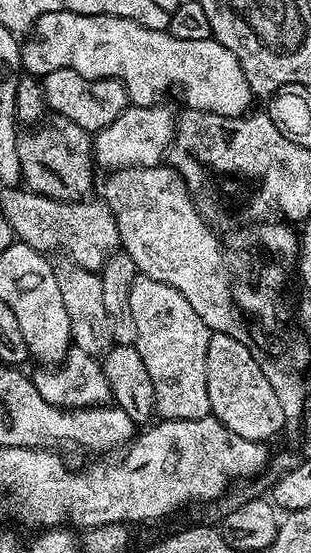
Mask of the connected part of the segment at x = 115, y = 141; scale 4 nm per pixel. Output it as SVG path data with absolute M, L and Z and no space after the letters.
M166 104L157 106L127 105L126 110L120 112L120 116L116 116L116 120L112 120L112 124L108 124L103 130L99 130L93 135L94 165L101 169L103 166L106 172L124 170L127 166L157 166L165 159L162 158L165 154L167 157L168 151L171 149L175 129L175 111L170 111Z

